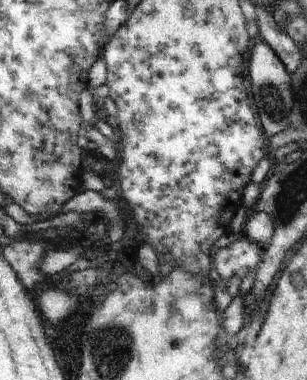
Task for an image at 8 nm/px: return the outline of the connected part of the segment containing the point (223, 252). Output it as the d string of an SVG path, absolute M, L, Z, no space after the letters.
M242 235L235 238L234 243L227 248L215 248L209 259L216 277L230 280L232 276L238 276L243 280L249 272L257 270L261 264L262 253L261 246Z

